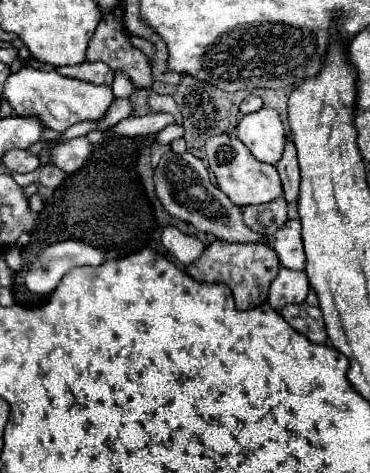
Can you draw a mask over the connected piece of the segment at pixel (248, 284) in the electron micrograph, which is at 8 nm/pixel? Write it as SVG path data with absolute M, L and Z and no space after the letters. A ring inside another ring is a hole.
M215 239L211 245L205 247L199 259L187 265L187 273L199 283L225 283L233 293L237 309L253 309L267 301L269 283L279 273L279 261L277 253L269 245L263 243L241 245Z

